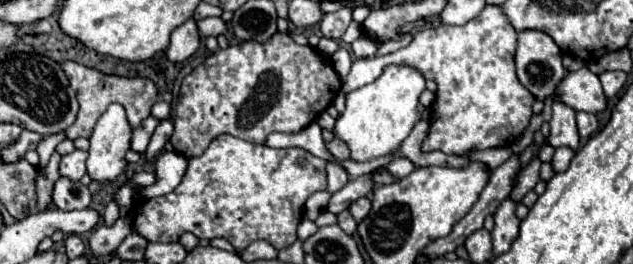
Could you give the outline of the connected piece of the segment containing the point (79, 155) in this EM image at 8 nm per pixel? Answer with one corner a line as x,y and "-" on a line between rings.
75,149
73,153
63,155
61,165
59,165
61,177
67,177
69,181
81,181
81,177
87,173
85,161
87,161
87,151

